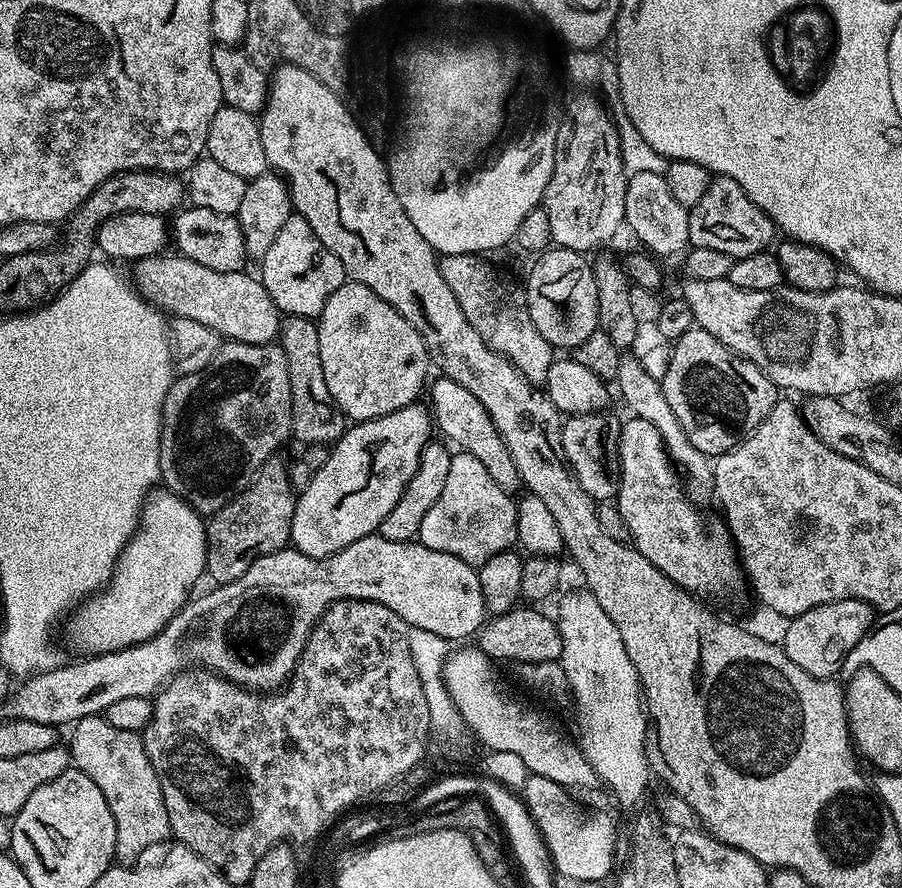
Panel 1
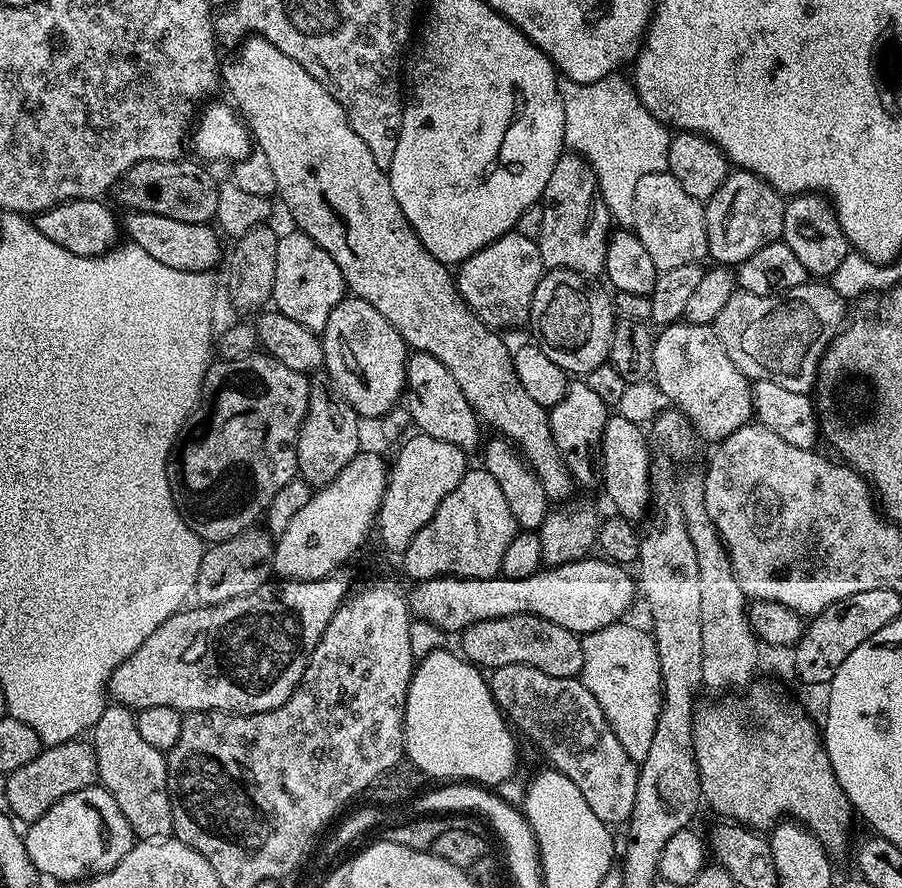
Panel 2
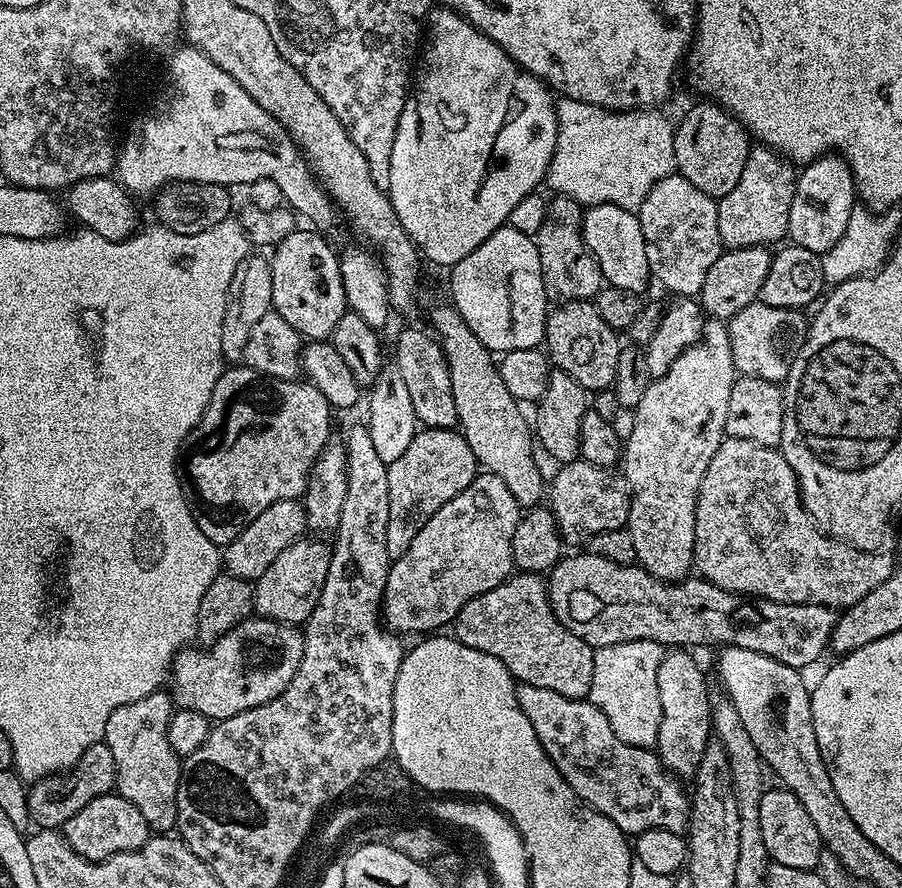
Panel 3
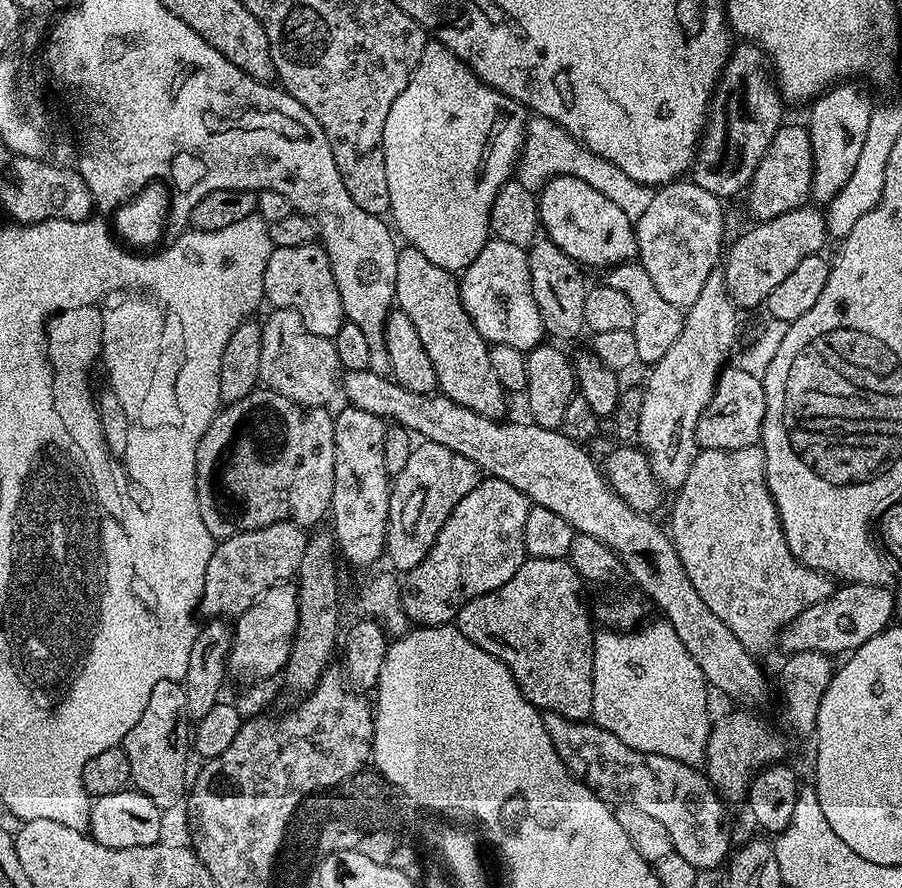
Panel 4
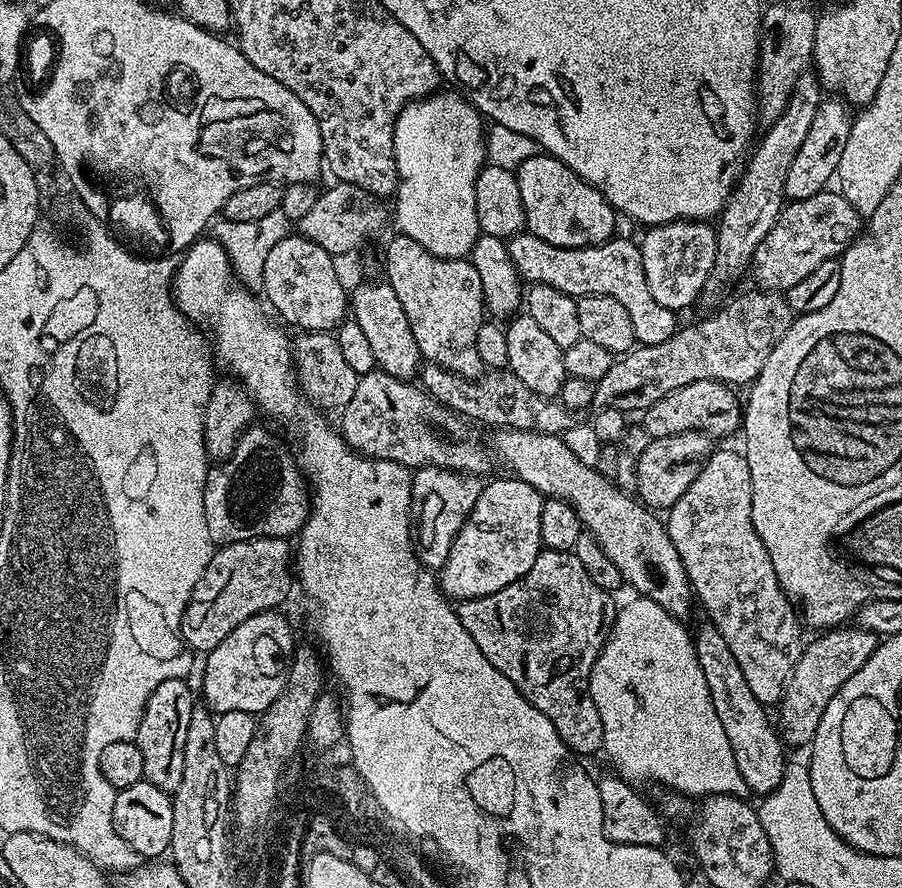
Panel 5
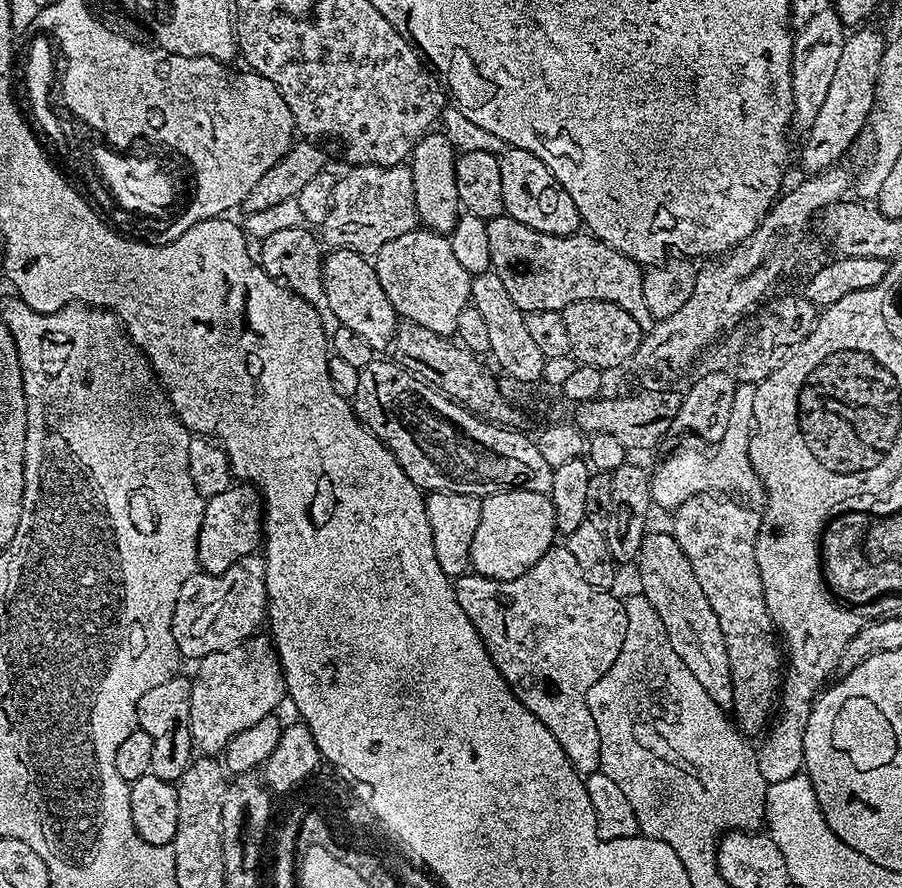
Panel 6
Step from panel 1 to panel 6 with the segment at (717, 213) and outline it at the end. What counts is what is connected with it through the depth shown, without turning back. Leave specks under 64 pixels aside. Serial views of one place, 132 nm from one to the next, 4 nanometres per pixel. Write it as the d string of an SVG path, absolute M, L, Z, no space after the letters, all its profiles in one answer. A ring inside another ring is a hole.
M872 26L857 27L853 31L857 32L845 39L842 55L838 57L838 67L834 70L834 79L830 81L830 91L826 94L826 102L822 102L822 110L818 110L814 126L806 132L805 173L825 172L827 168L839 165L848 147L857 143L860 132L867 127L868 115L875 106L876 79L886 45L886 36L868 27Z

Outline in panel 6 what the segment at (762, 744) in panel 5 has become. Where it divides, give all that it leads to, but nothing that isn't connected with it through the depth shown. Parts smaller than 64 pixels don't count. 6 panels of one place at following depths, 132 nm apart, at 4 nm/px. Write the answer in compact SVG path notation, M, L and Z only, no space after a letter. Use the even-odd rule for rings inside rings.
M649 531L640 543L638 565L640 564L639 591L654 606L658 618L662 618L662 626L666 626L666 638L670 638L670 646L674 646L674 654L686 662L686 667L714 702L722 709L731 709L734 698L734 682L730 670L730 654L726 654L726 638L722 638L722 626L718 626L718 617L710 606L698 577L694 574L694 566L690 566L690 558L682 554L682 546L678 546L671 531Z

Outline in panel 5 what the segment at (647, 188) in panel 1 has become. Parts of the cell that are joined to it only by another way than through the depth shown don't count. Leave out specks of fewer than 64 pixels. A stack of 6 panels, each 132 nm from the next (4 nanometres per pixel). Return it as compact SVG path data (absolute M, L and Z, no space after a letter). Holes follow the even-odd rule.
M678 220L649 227L640 240L650 294L665 308L682 312L707 287L717 253L716 231L707 221Z

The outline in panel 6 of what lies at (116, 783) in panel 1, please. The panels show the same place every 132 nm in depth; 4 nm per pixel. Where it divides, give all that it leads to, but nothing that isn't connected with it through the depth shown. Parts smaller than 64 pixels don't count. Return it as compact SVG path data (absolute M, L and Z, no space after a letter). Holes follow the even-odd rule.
M186 675L171 676L166 682L154 686L154 690L146 690L138 702L136 711L137 725L150 734L154 742L154 758L151 775L169 782L180 779L180 775L188 769L194 756L194 745L190 734L190 694L191 679Z

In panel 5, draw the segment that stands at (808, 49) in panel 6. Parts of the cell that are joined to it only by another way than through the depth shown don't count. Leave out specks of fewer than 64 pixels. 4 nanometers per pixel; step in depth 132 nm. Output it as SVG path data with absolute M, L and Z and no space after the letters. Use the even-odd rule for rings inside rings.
M805 70L798 78L780 117L773 124L767 125L768 133L764 137L759 137L760 145L758 140L755 145L756 153L754 148L752 158L748 164L746 162L746 169L724 204L715 225L717 253L714 255L713 270L708 278L708 292L718 291L723 284L736 279L743 271L745 273L751 265L754 250L758 250L758 242L762 242L762 238L766 238L766 234L770 234L770 230L778 222L786 203L786 174L790 174L790 165L794 163L803 139L814 124L814 114L818 114L821 99L820 81L811 71Z

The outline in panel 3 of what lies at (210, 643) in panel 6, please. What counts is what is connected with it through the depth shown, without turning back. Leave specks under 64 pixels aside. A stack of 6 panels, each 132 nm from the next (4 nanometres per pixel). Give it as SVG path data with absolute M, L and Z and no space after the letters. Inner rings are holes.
M280 499L272 503L262 514L258 514L258 518L254 518L254 522L250 522L250 526L246 526L246 530L242 530L242 534L238 534L236 540L231 540L223 549L222 564L227 575L237 576L249 582L259 580L262 574L266 574L266 568L278 558L279 554L282 554L282 550L288 549L294 541L301 539L307 533L307 525L305 508L300 500Z

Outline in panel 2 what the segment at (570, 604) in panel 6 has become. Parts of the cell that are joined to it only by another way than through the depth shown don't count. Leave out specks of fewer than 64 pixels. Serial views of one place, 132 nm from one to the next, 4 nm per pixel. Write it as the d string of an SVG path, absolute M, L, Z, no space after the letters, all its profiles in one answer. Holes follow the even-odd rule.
M518 614L506 618L490 618L482 622L474 622L469 628L459 633L460 648L458 652L469 664L481 670L491 670L498 666L534 666L534 670L542 670L542 674L554 674L554 678L576 678L582 670L581 637L562 626L554 626L554 622L546 622L546 618Z

